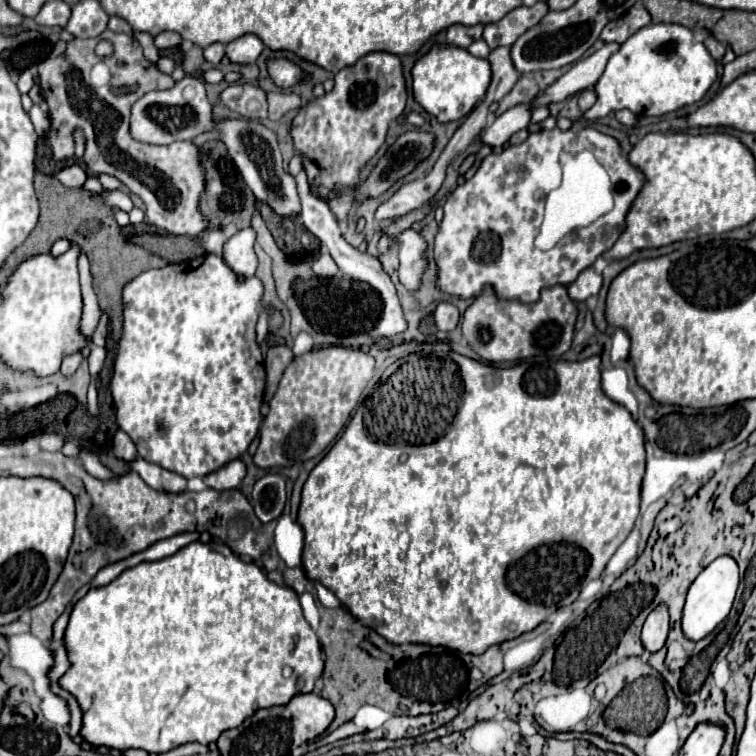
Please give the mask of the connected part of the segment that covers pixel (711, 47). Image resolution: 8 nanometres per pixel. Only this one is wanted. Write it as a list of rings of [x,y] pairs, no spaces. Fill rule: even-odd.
[[[712,35],[704,39],[704,45],[706,45],[708,53],[710,53],[710,55],[712,55],[716,61],[720,61],[720,59],[724,57],[724,45],[722,45],[720,41],[716,41]]]

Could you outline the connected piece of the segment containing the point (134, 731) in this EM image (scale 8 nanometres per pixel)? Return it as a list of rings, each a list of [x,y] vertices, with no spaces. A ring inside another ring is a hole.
[[[194,541],[192,545],[186,545],[180,549],[180,553],[174,553],[172,557],[152,561],[152,563],[140,563],[132,569],[126,569],[120,573],[112,583],[104,587],[92,587],[82,599],[76,601],[72,607],[68,627],[64,631],[64,645],[68,649],[70,667],[64,677],[60,677],[60,687],[70,691],[82,709],[82,729],[80,735],[84,741],[96,747],[110,747],[110,749],[144,749],[148,753],[166,753],[178,745],[184,743],[212,743],[218,739],[218,735],[226,729],[238,727],[246,717],[250,717],[256,709],[272,707],[272,705],[286,705],[294,695],[298,693],[310,693],[314,687],[314,681],[322,675],[322,649],[316,633],[308,625],[308,621],[302,615],[302,609],[298,605],[298,595],[294,589],[286,585],[278,585],[266,577],[266,573],[256,563],[244,563],[238,555],[230,551],[228,545],[214,545],[214,543],[202,543]],[[282,667],[292,667],[292,677],[282,677]]]

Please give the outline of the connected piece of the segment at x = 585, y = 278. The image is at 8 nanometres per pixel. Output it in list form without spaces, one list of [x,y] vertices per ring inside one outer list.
[[[592,267],[584,269],[574,283],[568,285],[568,295],[572,301],[586,301],[592,295],[598,295],[602,287],[602,275],[598,275]]]

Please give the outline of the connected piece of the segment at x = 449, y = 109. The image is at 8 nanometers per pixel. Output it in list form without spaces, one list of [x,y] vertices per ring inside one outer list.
[[[434,45],[426,55],[422,55],[412,67],[412,91],[416,89],[416,101],[426,113],[436,117],[440,123],[456,121],[466,117],[478,101],[484,99],[490,85],[490,65],[486,59],[472,57],[466,49],[452,45]]]

